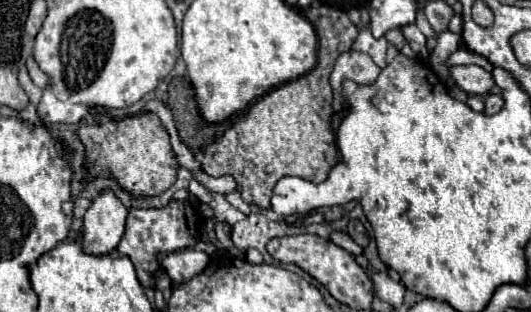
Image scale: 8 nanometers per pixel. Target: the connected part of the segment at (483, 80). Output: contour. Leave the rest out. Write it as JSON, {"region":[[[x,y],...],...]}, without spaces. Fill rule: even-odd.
{"region":[[[453,66],[451,76],[467,94],[487,94],[495,86],[493,74],[481,66]]]}

